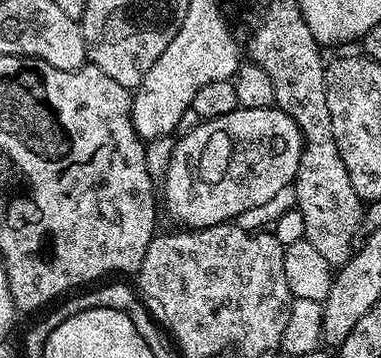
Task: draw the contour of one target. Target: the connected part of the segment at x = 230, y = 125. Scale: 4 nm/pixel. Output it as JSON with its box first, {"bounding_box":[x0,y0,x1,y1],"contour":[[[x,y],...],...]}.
{"bounding_box":[162,107,304,230],"contour":[[[278,107],[270,108],[235,108],[230,114],[222,114],[222,118],[214,118],[213,120],[200,120],[196,125],[185,134],[181,140],[177,139],[172,145],[172,157],[168,163],[168,169],[164,172],[162,183],[164,183],[164,192],[162,188],[162,208],[168,211],[168,216],[172,220],[177,220],[177,225],[183,226],[188,230],[198,228],[209,228],[215,224],[226,224],[235,221],[246,210],[254,210],[254,206],[262,206],[262,202],[266,202],[278,190],[282,190],[282,186],[293,183],[296,178],[296,170],[298,162],[302,158],[302,150],[304,149],[304,136],[298,130],[298,126],[294,122],[294,118],[290,118]]]}

